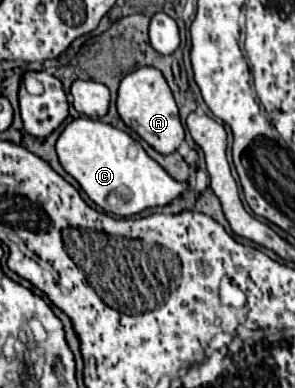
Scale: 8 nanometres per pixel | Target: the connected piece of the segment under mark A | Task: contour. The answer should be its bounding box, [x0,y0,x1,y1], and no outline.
[117,68,185,154]

